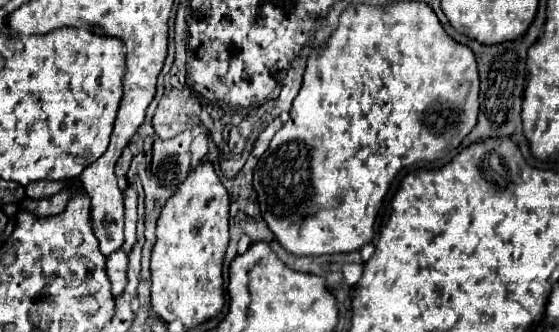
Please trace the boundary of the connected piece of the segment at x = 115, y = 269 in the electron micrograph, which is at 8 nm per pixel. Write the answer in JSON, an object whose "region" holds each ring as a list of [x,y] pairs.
{"region":[[[114,251],[112,255],[106,257],[106,271],[112,281],[114,297],[118,297],[126,285],[126,267],[128,267],[128,257],[124,251]]]}

